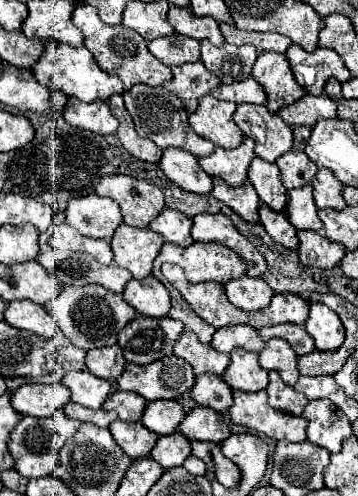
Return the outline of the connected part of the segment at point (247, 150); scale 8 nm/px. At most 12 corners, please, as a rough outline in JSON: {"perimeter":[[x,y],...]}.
{"perimeter":[[255,141],[215,149],[199,165],[229,185],[247,179]]}

